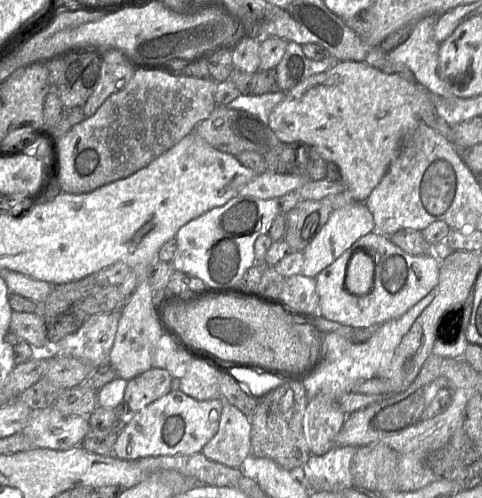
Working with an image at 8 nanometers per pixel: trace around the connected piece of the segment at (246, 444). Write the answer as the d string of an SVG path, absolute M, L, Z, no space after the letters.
M225 402L218 431L201 452L214 462L232 468L241 468L251 454L249 417Z

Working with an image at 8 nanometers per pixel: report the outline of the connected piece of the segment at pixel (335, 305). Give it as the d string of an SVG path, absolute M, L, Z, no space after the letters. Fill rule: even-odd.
M372 231L354 242L350 248L315 277L321 314L327 320L361 328L382 325L390 320L399 318L438 285L440 262L441 261L433 254L410 255L396 246L388 236L377 231ZM357 247L360 248L359 251L361 251L361 253L365 253L370 257L374 264L374 282L372 289L369 293L361 296L350 293L345 286L347 266L352 256L350 253Z

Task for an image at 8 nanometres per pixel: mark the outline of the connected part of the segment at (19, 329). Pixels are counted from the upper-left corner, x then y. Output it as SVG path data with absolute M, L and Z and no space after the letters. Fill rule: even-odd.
M12 310L9 329L33 348L33 356L37 352L42 357L53 357L49 354L46 335L46 322L37 312L16 312Z

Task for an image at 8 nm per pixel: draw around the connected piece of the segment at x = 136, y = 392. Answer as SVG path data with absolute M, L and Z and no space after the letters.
M151 367L149 370L128 380L123 401L133 413L170 392L172 377L166 369Z

